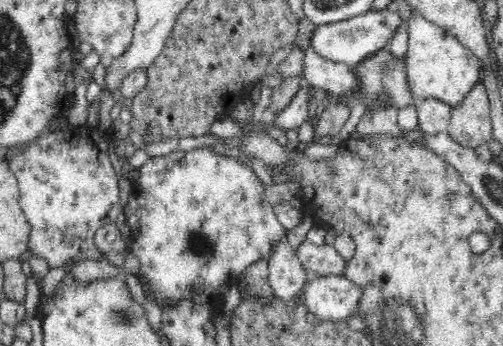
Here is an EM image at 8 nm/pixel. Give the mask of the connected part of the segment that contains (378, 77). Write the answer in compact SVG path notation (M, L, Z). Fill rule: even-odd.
M388 46L382 47L378 53L374 53L372 57L364 59L360 65L352 66L354 72L356 72L356 78L358 78L358 85L354 91L346 93L346 95L335 95L330 92L330 99L332 102L346 102L350 104L353 99L361 99L366 105L366 112L368 110L375 110L376 108L388 107L388 106L398 106L398 108L405 108L407 105L416 103L417 100L412 97L409 85L406 81L406 66L404 57L395 58L391 55L388 50ZM382 93L387 93L390 97L388 104L382 105L378 101L378 97Z

